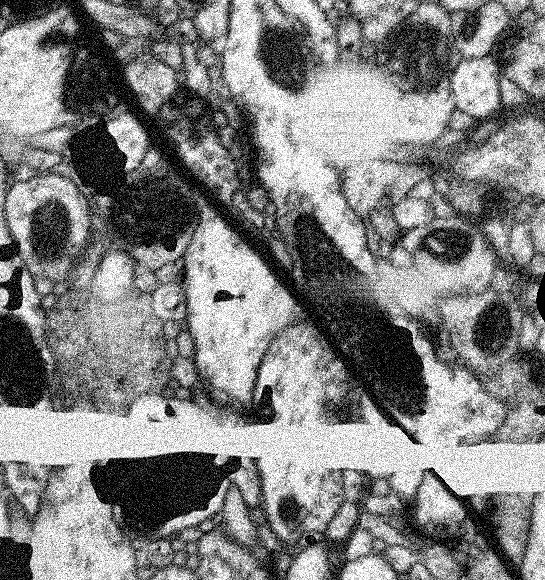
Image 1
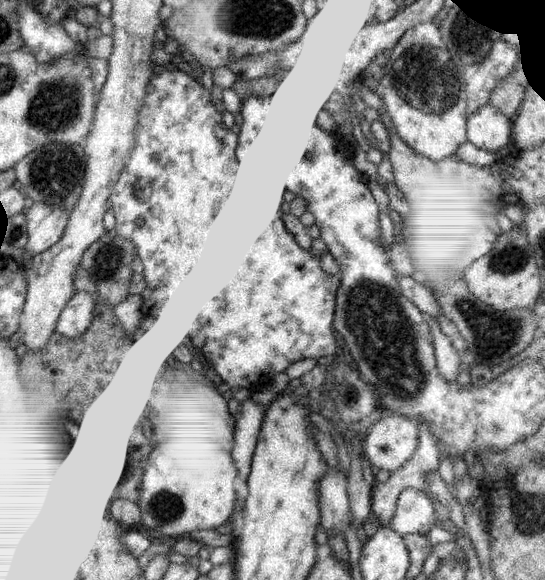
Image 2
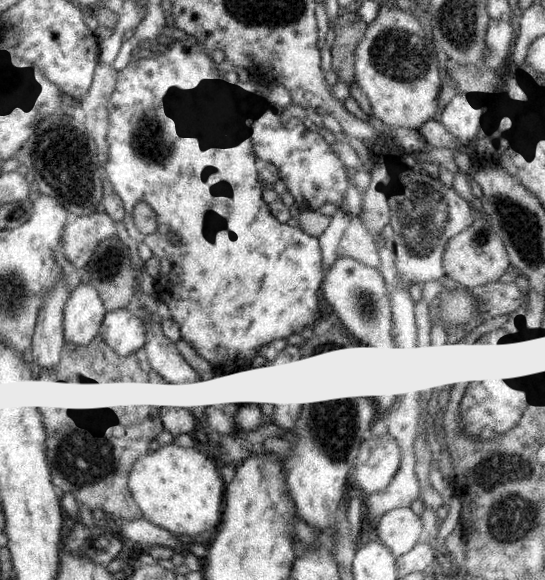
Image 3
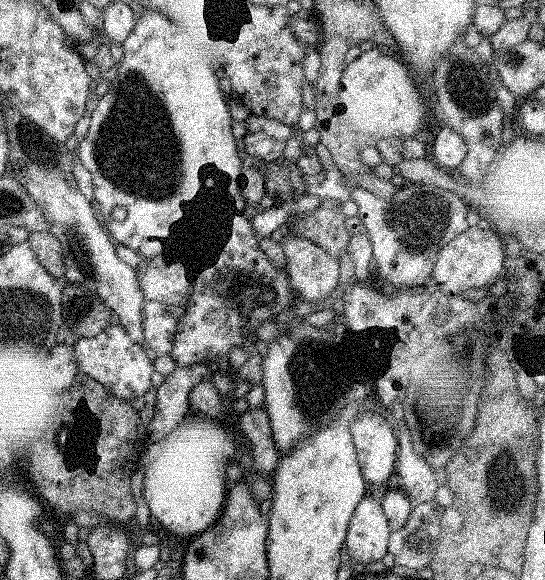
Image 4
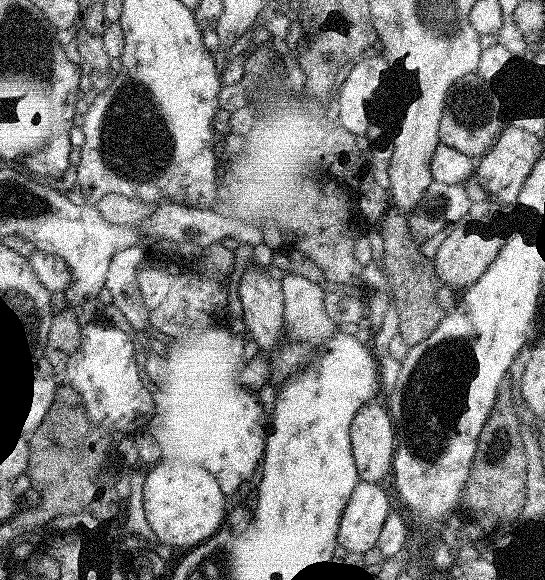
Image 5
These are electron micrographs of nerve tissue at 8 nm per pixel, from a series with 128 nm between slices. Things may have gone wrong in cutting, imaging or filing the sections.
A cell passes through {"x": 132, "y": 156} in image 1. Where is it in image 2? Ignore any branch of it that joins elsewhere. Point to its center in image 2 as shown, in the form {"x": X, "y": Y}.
{"x": 45, "y": 226}

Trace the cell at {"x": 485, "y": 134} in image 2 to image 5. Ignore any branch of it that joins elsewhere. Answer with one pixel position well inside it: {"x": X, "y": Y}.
{"x": 448, "y": 166}

